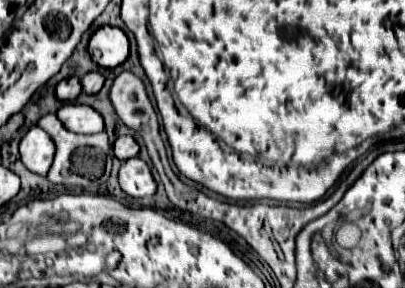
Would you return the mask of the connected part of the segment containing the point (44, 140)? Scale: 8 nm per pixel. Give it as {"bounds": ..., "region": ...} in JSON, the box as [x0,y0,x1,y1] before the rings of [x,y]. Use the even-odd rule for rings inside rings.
{"bounds":[19,126,55,176],"region":[[[33,126],[21,138],[19,154],[21,154],[21,160],[27,166],[27,170],[31,170],[39,176],[45,176],[49,172],[53,156],[55,156],[55,142],[43,128]]]}

